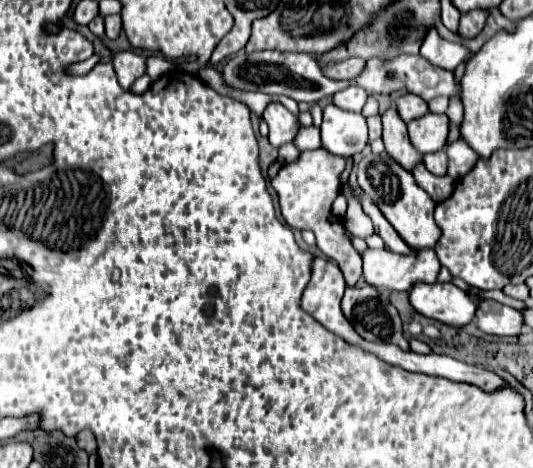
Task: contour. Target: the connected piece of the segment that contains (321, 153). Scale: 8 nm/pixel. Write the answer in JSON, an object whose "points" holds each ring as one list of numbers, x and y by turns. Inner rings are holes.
{"points":[[324,148,302,152,296,162,282,166,278,176,272,178,272,188,278,194,278,202,280,202,286,224,290,228,298,228,298,230,312,230,316,236,318,248,328,258,336,260,336,264,340,266,342,274,346,278,346,284,354,286,362,276,362,258,352,248,350,240,346,238,342,220,338,220,330,214,332,202,336,200,336,196,340,192,340,174,342,174,344,166,346,166,344,158,334,156,334,154,326,152],[320,238,324,238,324,240,320,242]]}

